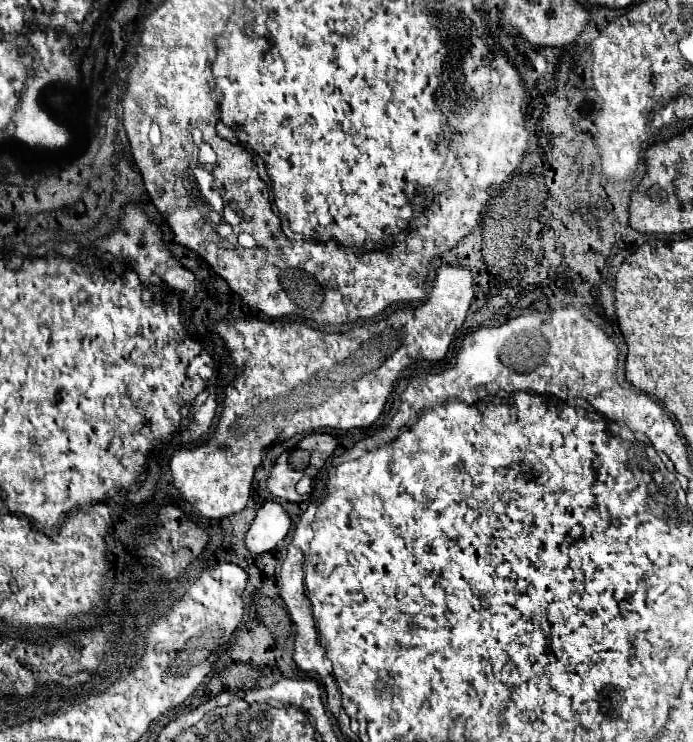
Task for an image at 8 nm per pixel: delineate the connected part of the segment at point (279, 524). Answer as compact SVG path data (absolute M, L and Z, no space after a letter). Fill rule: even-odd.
M267 502L259 508L247 536L245 544L253 554L263 554L273 550L289 532L291 518L285 508L277 502Z

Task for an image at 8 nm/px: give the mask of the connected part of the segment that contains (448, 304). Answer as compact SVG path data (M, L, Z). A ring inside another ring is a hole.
M441 266L429 300L417 310L397 310L379 321L353 326L353 334L327 334L289 320L215 322L213 330L225 338L239 380L225 388L225 408L209 442L173 454L173 484L203 516L225 518L245 508L255 468L271 444L315 428L371 426L393 392L397 372L415 360L445 358L473 300L471 284L471 270Z

